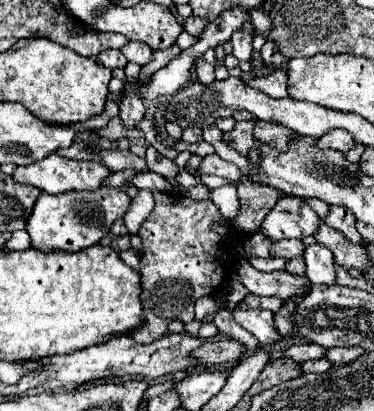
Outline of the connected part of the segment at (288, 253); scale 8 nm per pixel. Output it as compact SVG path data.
M286 239L274 245L272 257L284 257L284 259L294 259L304 253L304 243L300 239Z

